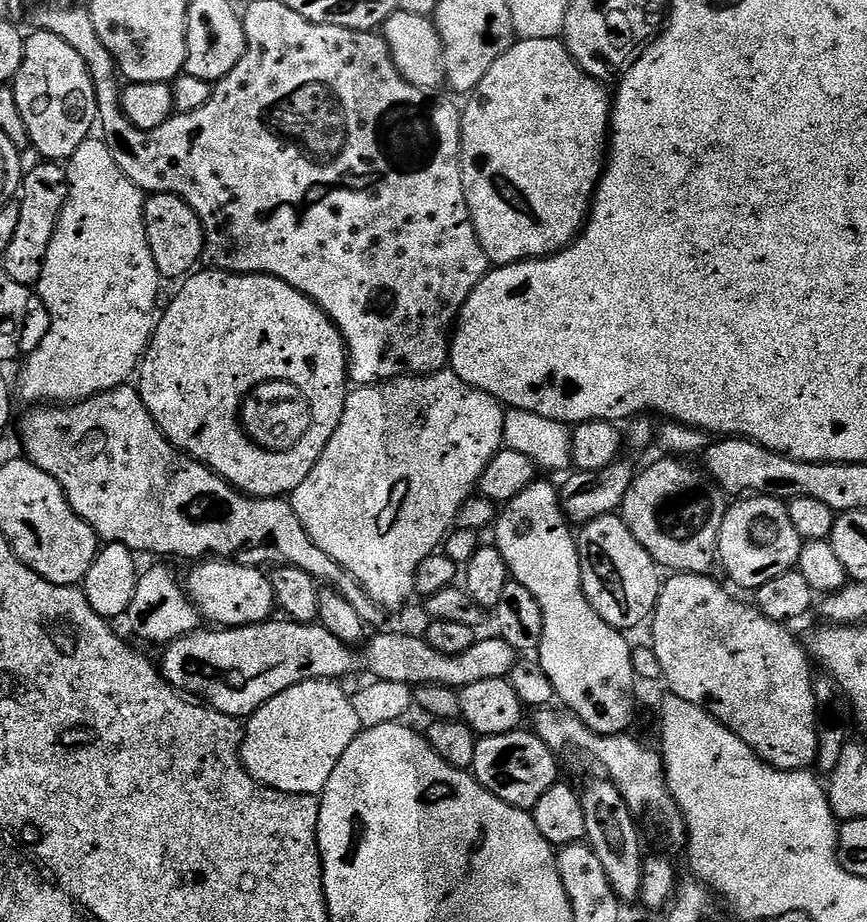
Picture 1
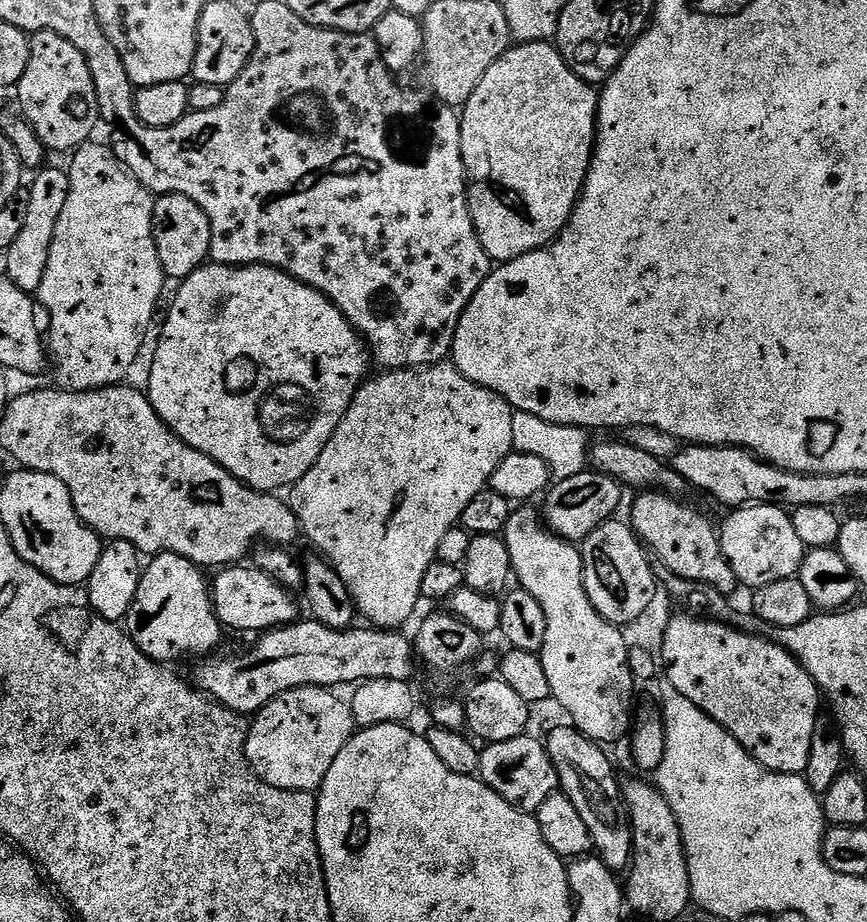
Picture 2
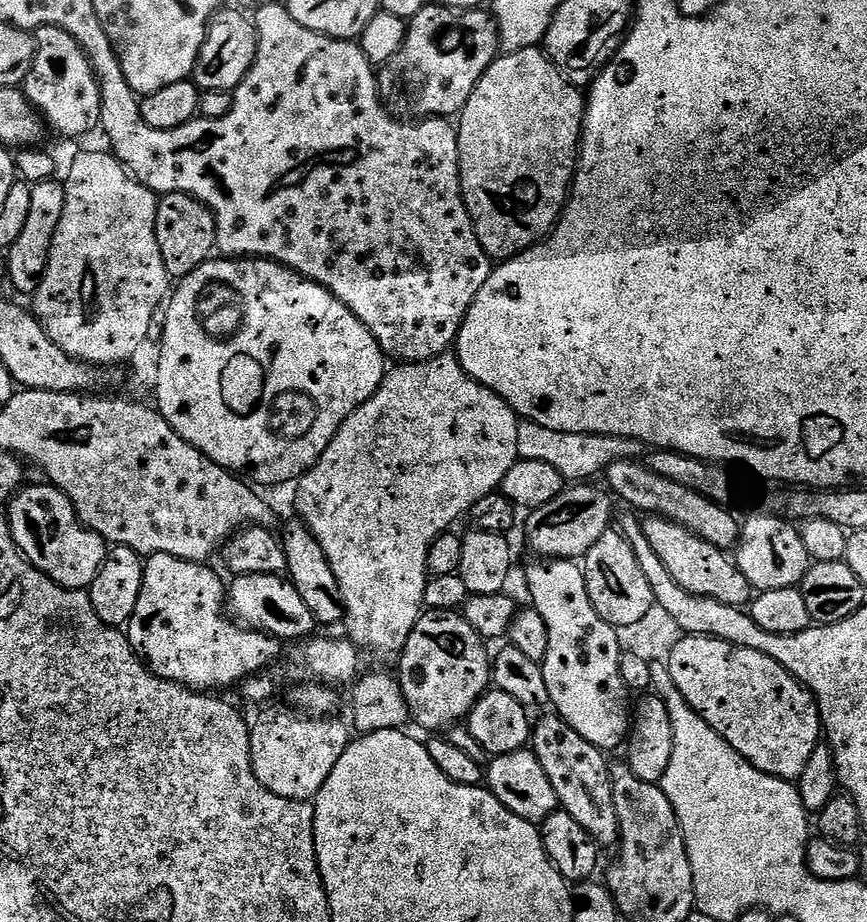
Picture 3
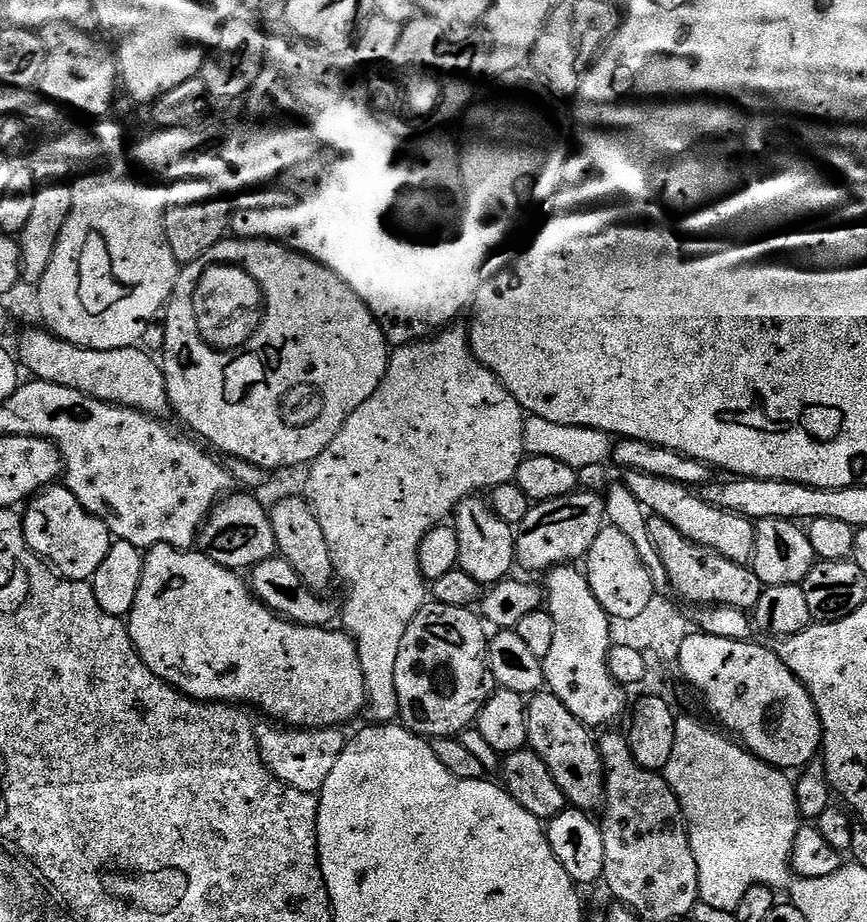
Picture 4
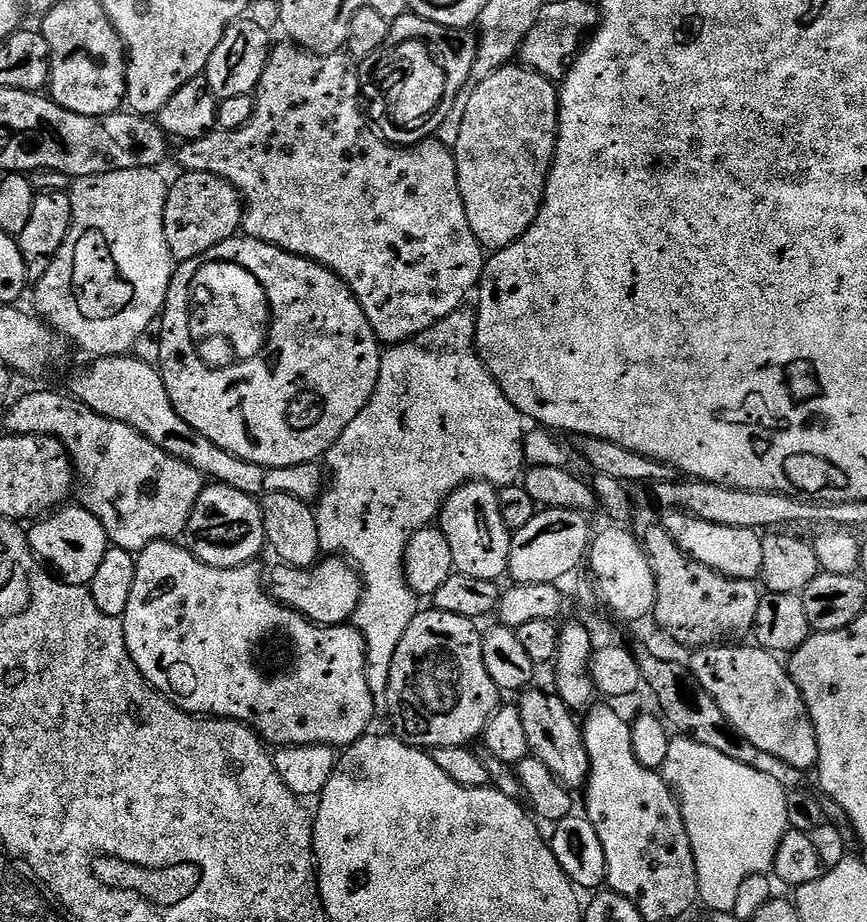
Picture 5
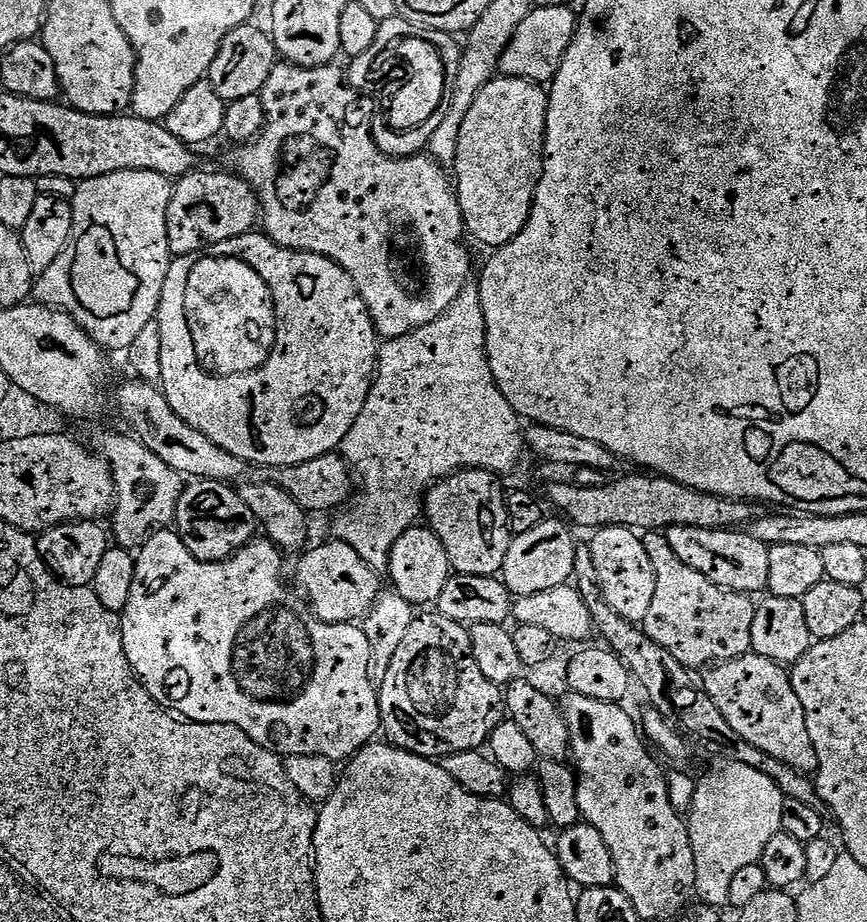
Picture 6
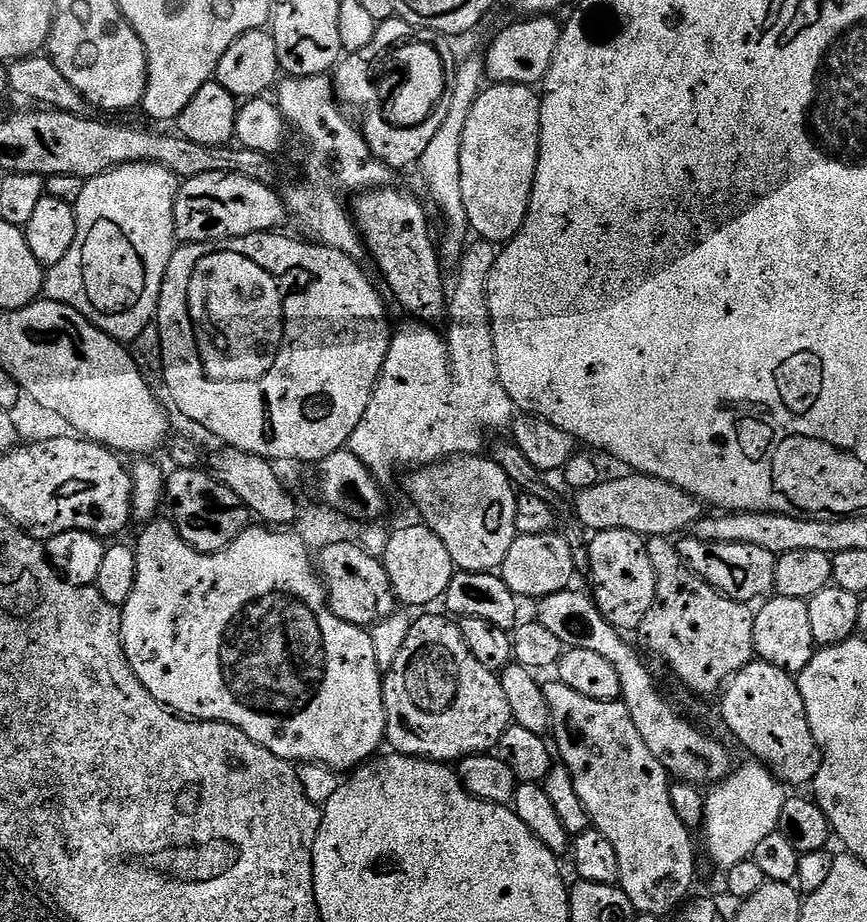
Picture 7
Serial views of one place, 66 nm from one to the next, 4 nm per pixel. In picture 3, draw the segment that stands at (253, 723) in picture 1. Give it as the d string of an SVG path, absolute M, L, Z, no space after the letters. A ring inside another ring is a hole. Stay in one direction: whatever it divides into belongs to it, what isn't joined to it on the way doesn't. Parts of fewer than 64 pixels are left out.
M280 708L277 712L270 713L265 720L251 725L252 772L260 779L262 786L266 786L271 792L277 792L279 796L311 801L322 790L326 778L330 778L330 770L338 766L338 758L342 758L342 754L348 749L349 725L344 725L340 720L332 720L336 718L301 714L288 708Z

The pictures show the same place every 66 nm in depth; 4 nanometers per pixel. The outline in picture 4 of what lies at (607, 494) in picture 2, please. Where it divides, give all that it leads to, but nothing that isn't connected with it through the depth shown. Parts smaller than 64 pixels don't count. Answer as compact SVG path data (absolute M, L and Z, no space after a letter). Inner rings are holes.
M580 490L563 500L548 500L529 507L523 523L525 532L516 536L516 564L528 572L544 574L553 568L583 561L605 524L604 497L599 491Z

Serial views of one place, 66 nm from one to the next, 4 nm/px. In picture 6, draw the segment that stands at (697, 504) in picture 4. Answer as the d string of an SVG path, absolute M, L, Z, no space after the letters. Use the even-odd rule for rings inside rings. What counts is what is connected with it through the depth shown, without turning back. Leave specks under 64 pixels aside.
M674 526L667 529L666 535L670 547L690 570L706 574L710 582L735 592L749 594L763 593L770 578L769 547L746 530L729 530L726 528L699 528L698 526Z

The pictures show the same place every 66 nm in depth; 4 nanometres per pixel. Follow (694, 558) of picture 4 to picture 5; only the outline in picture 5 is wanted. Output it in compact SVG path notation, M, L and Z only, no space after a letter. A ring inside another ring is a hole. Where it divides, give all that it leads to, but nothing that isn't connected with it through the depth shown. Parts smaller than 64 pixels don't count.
M660 522L645 530L642 543L656 579L654 620L678 643L699 650L735 641L735 636L749 635L755 629L762 595L757 581L735 580L702 566L702 562L694 562L694 558L678 550L678 542L670 538Z

